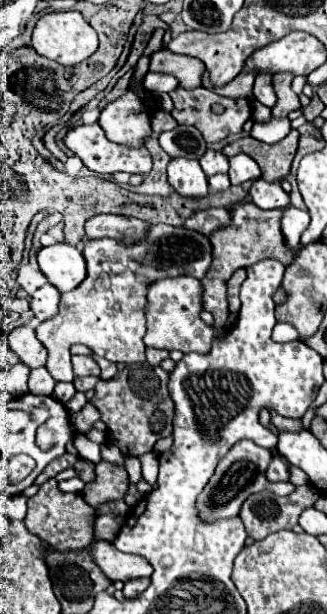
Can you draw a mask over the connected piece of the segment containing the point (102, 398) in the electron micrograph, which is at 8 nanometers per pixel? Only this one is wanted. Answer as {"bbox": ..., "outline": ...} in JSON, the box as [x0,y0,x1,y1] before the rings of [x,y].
{"bbox":[90,364,174,457],"outline":[[[130,364],[122,372],[118,372],[112,380],[100,380],[96,384],[96,394],[90,400],[102,414],[102,420],[108,426],[108,432],[120,448],[124,456],[140,457],[141,455],[153,450],[156,440],[159,440],[161,434],[172,434],[172,418],[174,418],[174,402],[168,394],[168,372],[164,372],[160,366],[154,368],[150,364]]]}

